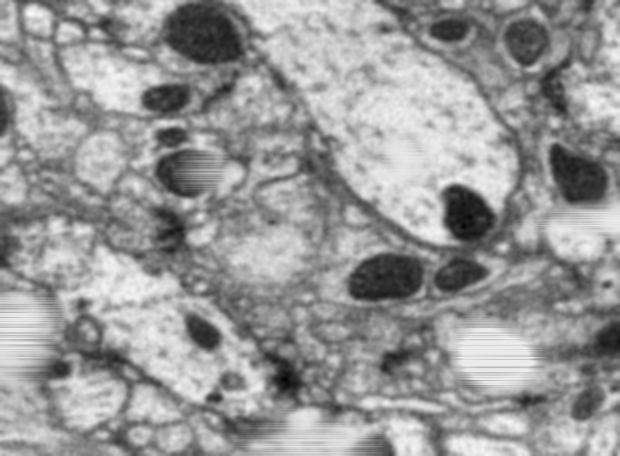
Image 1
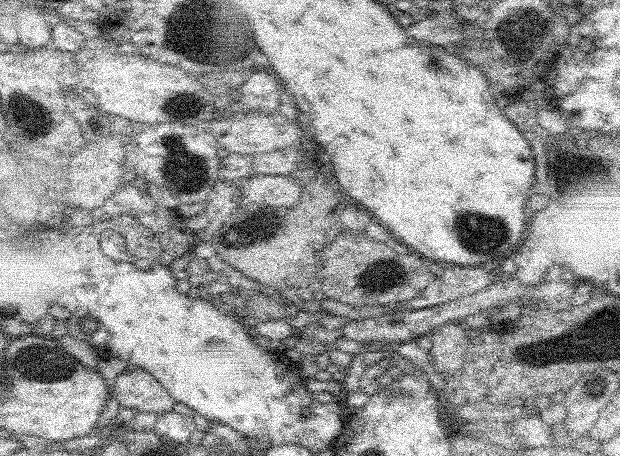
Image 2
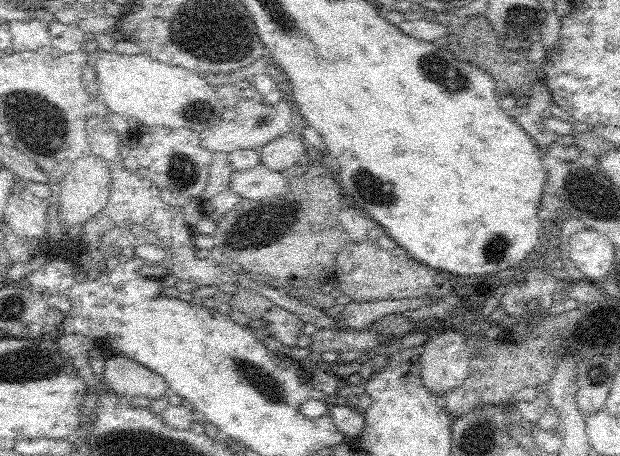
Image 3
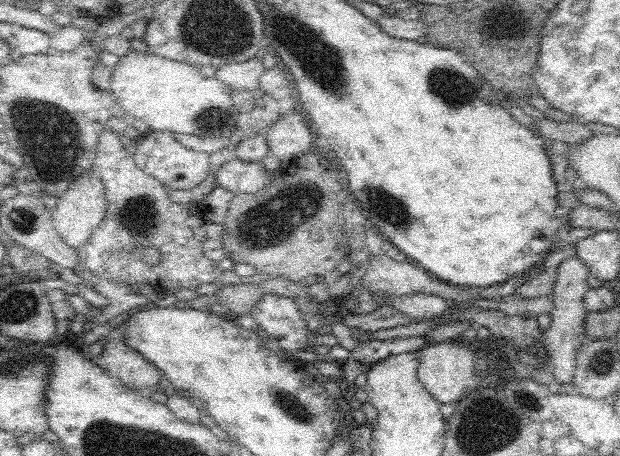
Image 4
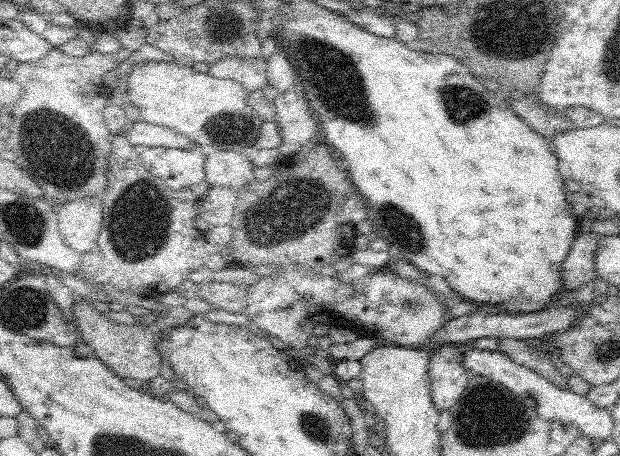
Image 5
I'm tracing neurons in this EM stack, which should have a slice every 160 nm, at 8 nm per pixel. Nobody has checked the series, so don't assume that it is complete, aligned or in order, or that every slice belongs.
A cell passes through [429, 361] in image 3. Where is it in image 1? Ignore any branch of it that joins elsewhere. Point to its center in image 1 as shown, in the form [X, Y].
[453, 332]

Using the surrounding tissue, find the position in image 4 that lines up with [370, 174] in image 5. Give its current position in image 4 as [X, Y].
[370, 174]

